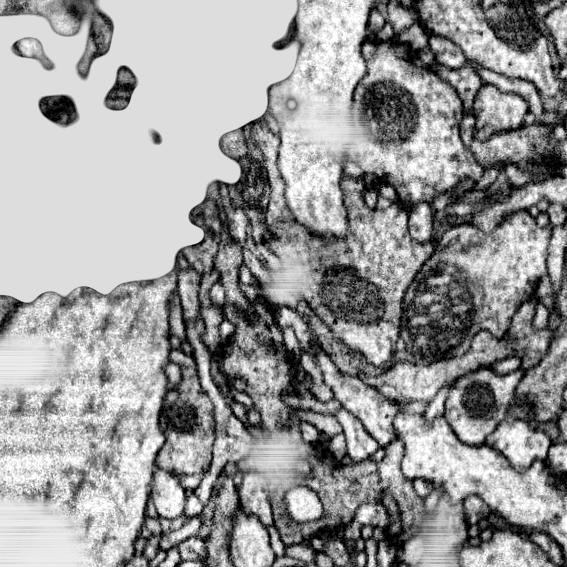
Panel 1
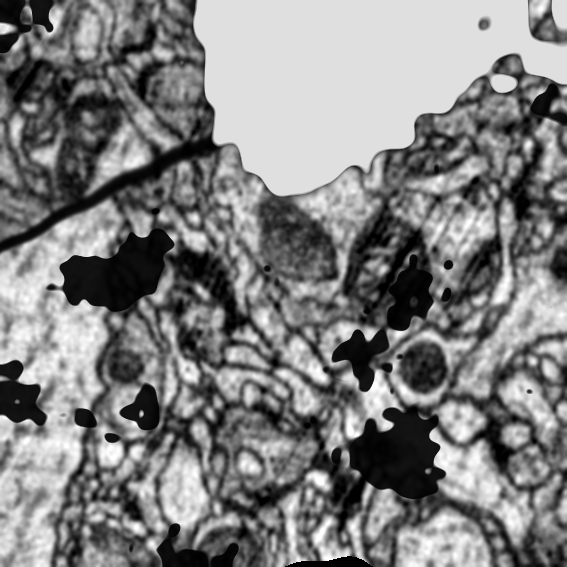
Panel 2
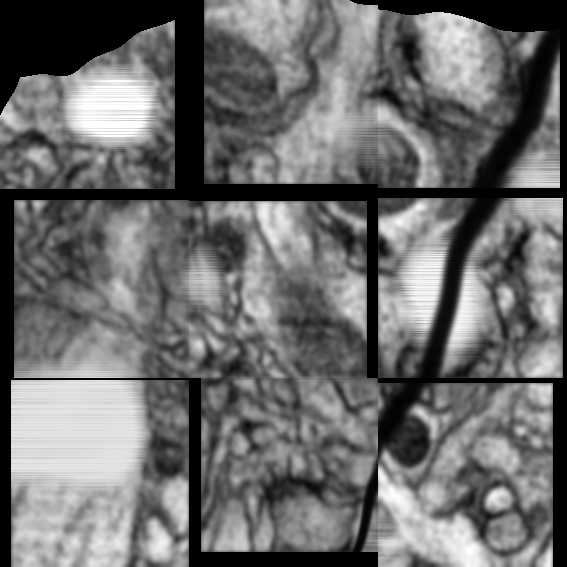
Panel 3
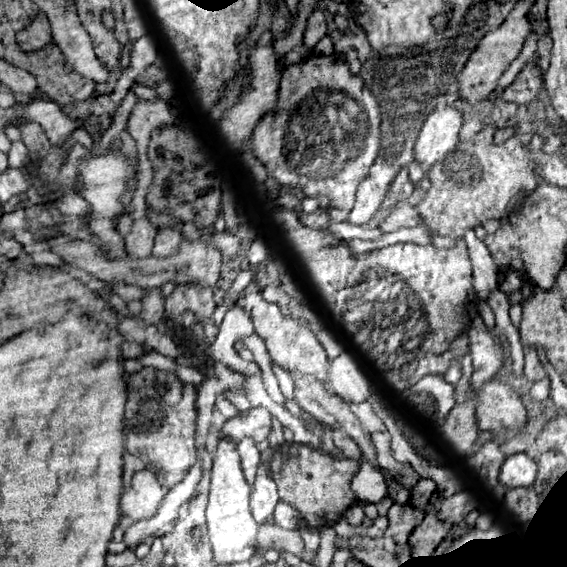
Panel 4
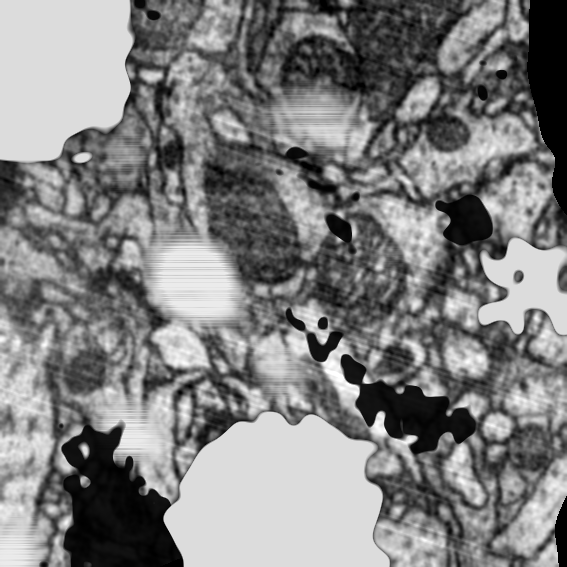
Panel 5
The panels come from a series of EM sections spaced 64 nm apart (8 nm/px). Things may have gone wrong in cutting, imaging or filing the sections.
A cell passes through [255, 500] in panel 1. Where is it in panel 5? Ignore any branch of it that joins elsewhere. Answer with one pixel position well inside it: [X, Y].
[185, 406]

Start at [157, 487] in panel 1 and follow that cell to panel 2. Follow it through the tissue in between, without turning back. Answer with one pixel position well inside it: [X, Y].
[111, 449]

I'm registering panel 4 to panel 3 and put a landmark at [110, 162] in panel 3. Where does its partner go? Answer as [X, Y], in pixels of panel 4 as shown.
[119, 109]

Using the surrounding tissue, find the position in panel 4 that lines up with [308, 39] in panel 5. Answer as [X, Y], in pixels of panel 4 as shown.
[315, 89]

